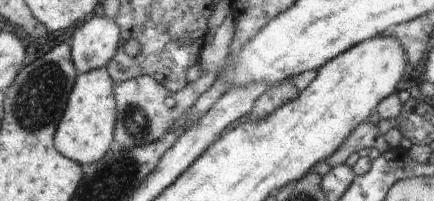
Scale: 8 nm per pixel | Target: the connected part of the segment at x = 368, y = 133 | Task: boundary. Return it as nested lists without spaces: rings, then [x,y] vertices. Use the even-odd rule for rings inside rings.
[[[366,120],[348,134],[348,138],[340,144],[340,148],[332,156],[328,156],[325,162],[330,166],[345,163],[350,154],[359,152],[362,148],[377,148],[381,153],[391,149],[384,136],[378,132],[378,127]]]

